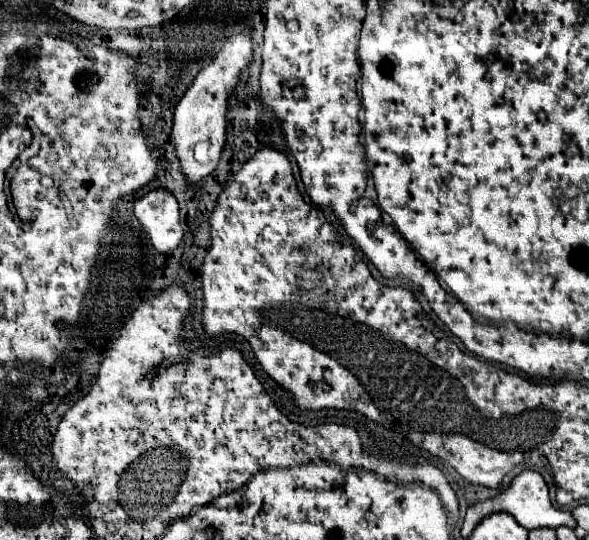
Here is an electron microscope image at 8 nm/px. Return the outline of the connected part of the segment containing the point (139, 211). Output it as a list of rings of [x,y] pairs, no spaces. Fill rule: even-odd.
[[[154,189],[136,201],[134,213],[142,223],[150,245],[158,253],[168,253],[182,241],[178,221],[178,201],[164,189]]]

